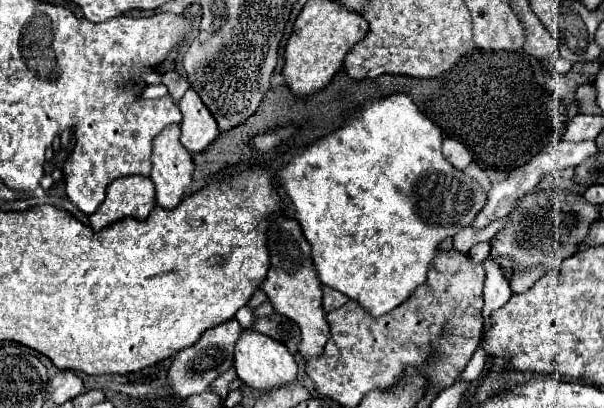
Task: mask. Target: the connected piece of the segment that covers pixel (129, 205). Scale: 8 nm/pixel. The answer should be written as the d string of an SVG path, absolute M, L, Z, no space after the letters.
M135 174L135 176L121 176L121 178L113 180L107 186L107 198L97 208L97 212L89 216L89 222L91 222L91 228L95 232L99 232L101 228L105 228L105 226L109 226L109 224L113 224L117 220L123 220L127 216L137 218L137 220L145 220L153 206L155 206L155 186L153 186L153 182L147 176L139 176L139 174Z

